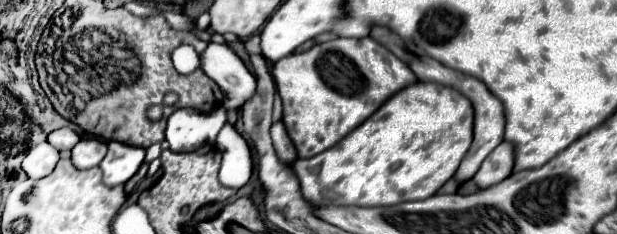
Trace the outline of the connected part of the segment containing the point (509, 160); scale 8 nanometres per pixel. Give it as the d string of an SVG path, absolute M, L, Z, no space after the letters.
M502 141L480 165L478 173L472 177L472 181L478 187L492 187L506 177L510 177L514 165L514 147L508 141Z

